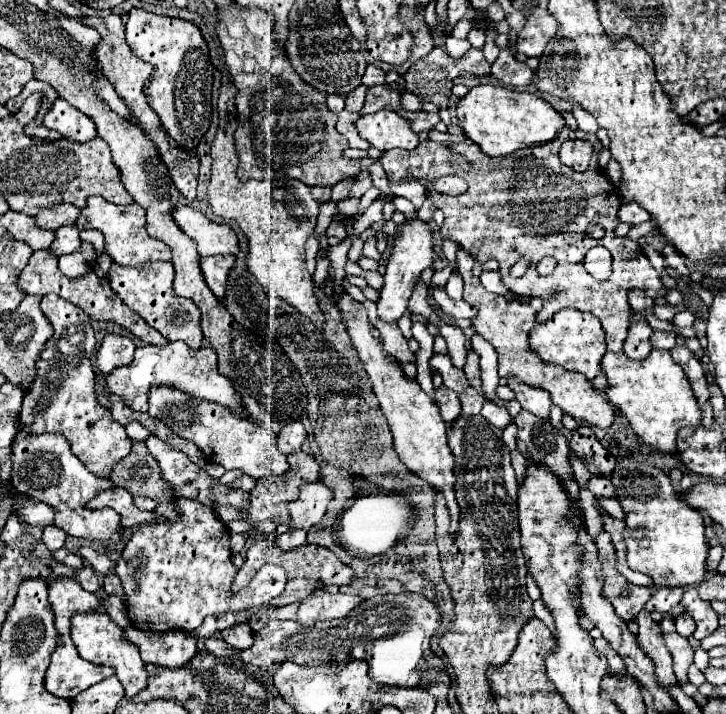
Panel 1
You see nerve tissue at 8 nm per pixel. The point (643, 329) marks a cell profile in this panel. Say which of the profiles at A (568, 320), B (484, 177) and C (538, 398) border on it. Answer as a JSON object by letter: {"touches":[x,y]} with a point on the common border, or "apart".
{"A":"apart","B":{"touches":[627,331]},"C":"apart"}

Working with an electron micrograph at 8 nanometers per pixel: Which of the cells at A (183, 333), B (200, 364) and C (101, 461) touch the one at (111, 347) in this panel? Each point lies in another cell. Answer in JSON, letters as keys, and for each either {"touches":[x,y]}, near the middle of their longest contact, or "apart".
{"A":"apart","B":{"touches":[123,365]},"C":{"touches":[93,360]}}

